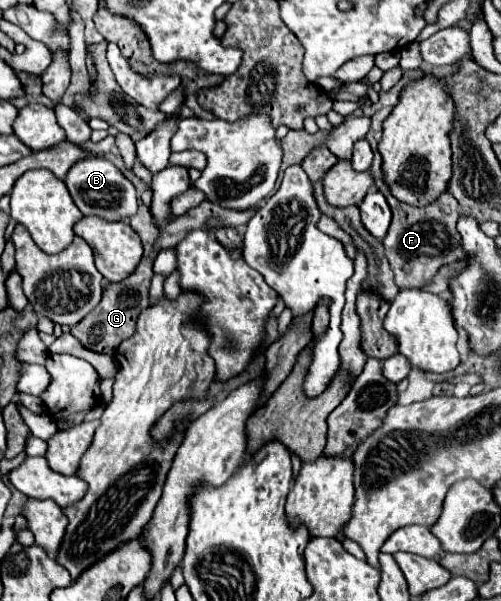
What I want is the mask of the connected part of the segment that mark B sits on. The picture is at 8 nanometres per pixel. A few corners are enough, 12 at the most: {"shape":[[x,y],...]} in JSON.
{"shape":[[109,160],[77,162],[65,178],[85,216],[137,214],[135,186]]}

